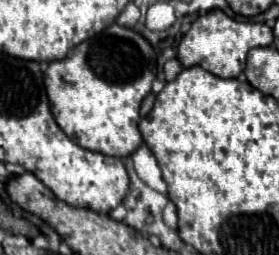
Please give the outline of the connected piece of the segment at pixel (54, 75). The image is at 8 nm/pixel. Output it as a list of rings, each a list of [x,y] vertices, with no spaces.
[[[112,23],[96,37],[80,43],[66,59],[52,61],[44,73],[44,87],[56,123],[76,145],[112,157],[128,157],[142,143],[138,131],[138,121],[140,121],[138,111],[144,97],[150,93],[154,79],[156,79],[154,47],[140,33],[126,29],[118,23]]]

